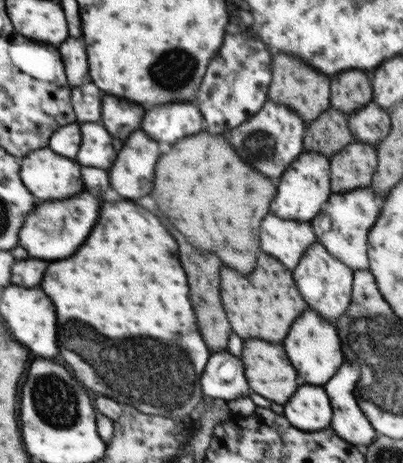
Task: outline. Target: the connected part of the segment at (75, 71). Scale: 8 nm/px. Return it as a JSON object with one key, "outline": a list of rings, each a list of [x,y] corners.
{"outline":[[[79,39],[67,41],[67,45],[59,45],[68,83],[74,88],[81,85],[89,75],[89,63],[87,63],[87,53],[85,53],[85,43]]]}

